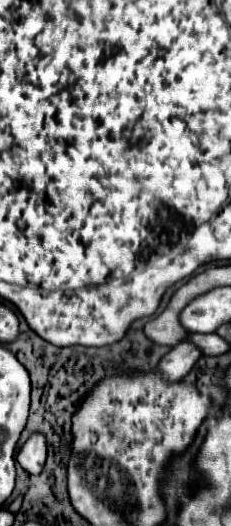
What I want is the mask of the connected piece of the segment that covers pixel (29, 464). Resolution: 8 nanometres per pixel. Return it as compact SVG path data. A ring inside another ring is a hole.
M34 431L26 443L20 447L16 459L18 463L32 475L38 475L44 467L44 461L46 461L46 453L48 453L48 447L46 447L46 435L40 433L40 431Z

